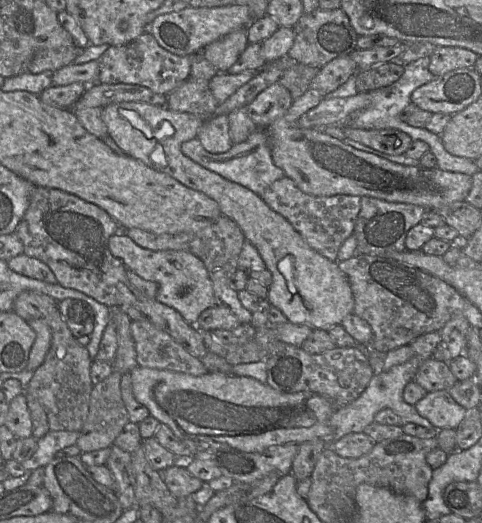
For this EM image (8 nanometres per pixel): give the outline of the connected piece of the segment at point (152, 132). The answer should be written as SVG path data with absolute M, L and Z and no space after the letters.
M121 102L107 105L103 108L102 119L107 127L108 135L126 155L207 195L217 202L223 215L236 222L246 240L258 250L266 268L272 274L272 283L268 287L266 299L272 306L278 308L289 322L307 324L314 329L328 331L333 326L341 325L347 315L354 313L353 293L348 278L340 270L337 261L331 261L312 249L289 221L271 209L259 195L202 167L181 152L182 143L196 138L205 119L190 113L172 111L166 106L144 102Z

